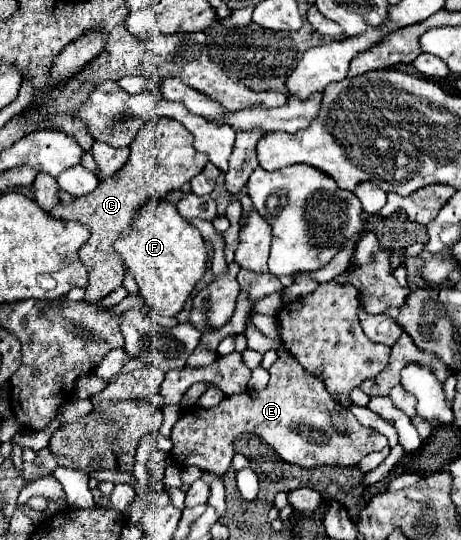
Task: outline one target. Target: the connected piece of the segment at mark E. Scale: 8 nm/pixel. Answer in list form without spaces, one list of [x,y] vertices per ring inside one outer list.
[[[293,357],[277,359],[269,369],[270,380],[263,391],[243,391],[237,395],[227,395],[223,401],[211,409],[201,409],[193,407],[181,413],[177,423],[171,429],[171,457],[177,465],[181,467],[199,467],[201,471],[209,471],[215,475],[225,475],[227,467],[231,465],[231,457],[235,455],[233,451],[233,441],[243,435],[243,433],[257,433],[265,443],[269,443],[277,455],[293,465],[299,467],[323,467],[323,465],[333,465],[333,467],[351,467],[357,465],[365,455],[373,451],[381,451],[387,445],[387,437],[377,433],[375,429],[363,427],[355,415],[347,409],[337,405],[325,391],[323,383],[315,377],[309,377]]]

